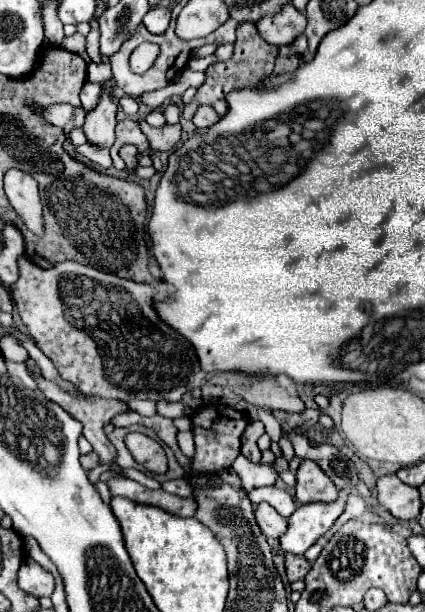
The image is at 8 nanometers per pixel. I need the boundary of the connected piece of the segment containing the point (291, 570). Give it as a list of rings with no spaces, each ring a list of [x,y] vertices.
[[[286,554],[286,576],[288,582],[296,582],[296,580],[304,580],[304,576],[310,570],[310,562],[304,556],[296,556],[296,554]]]

